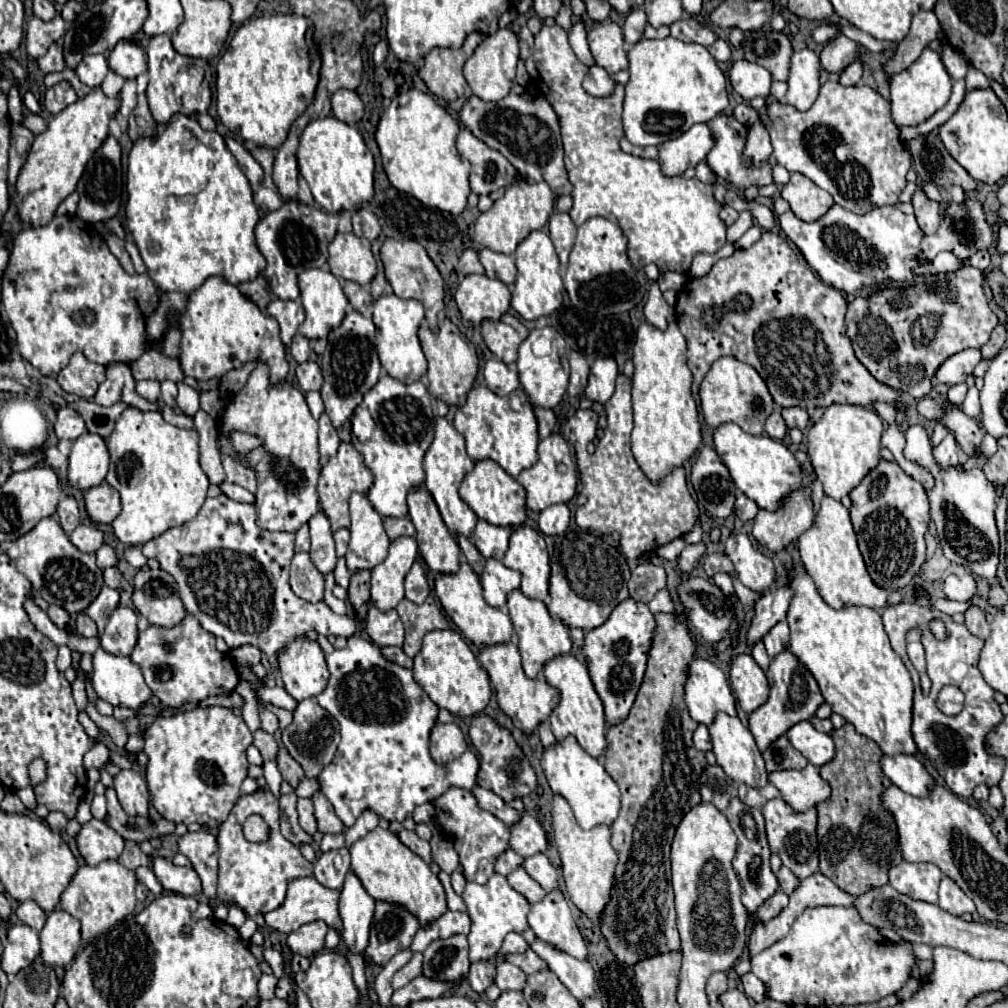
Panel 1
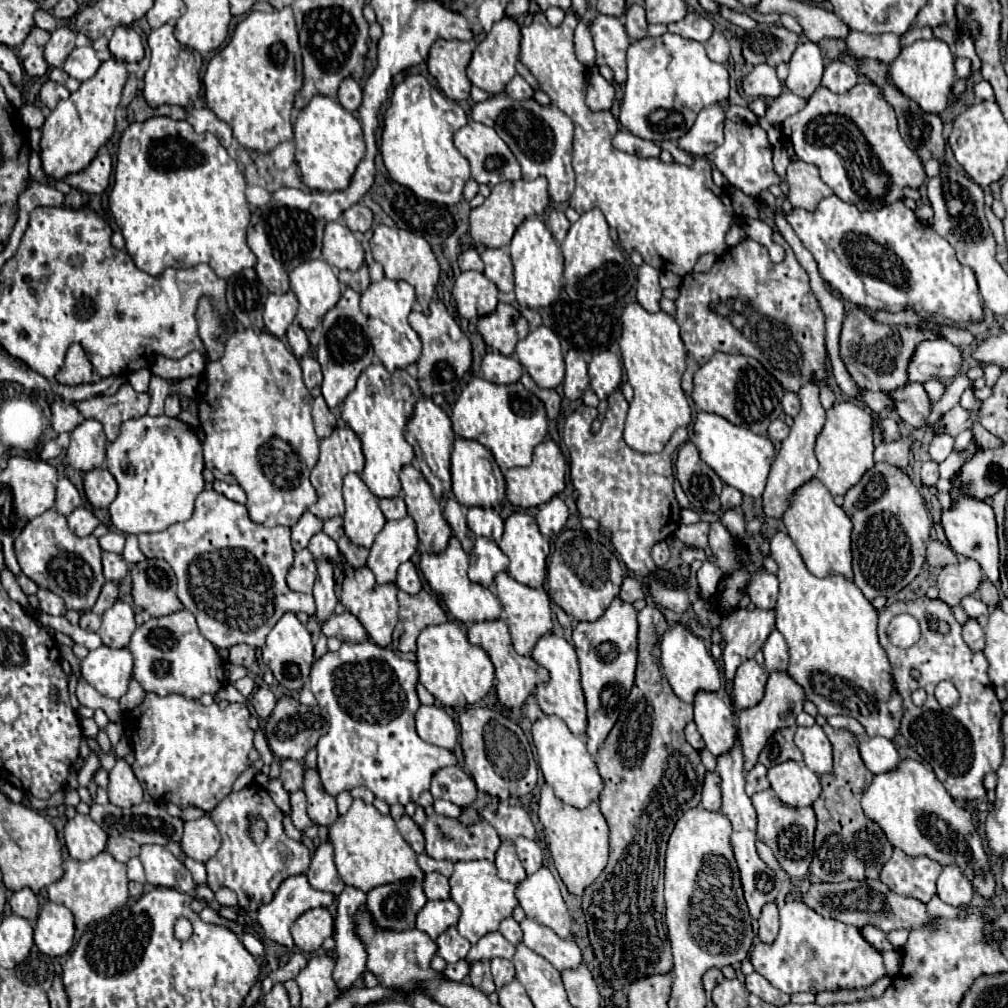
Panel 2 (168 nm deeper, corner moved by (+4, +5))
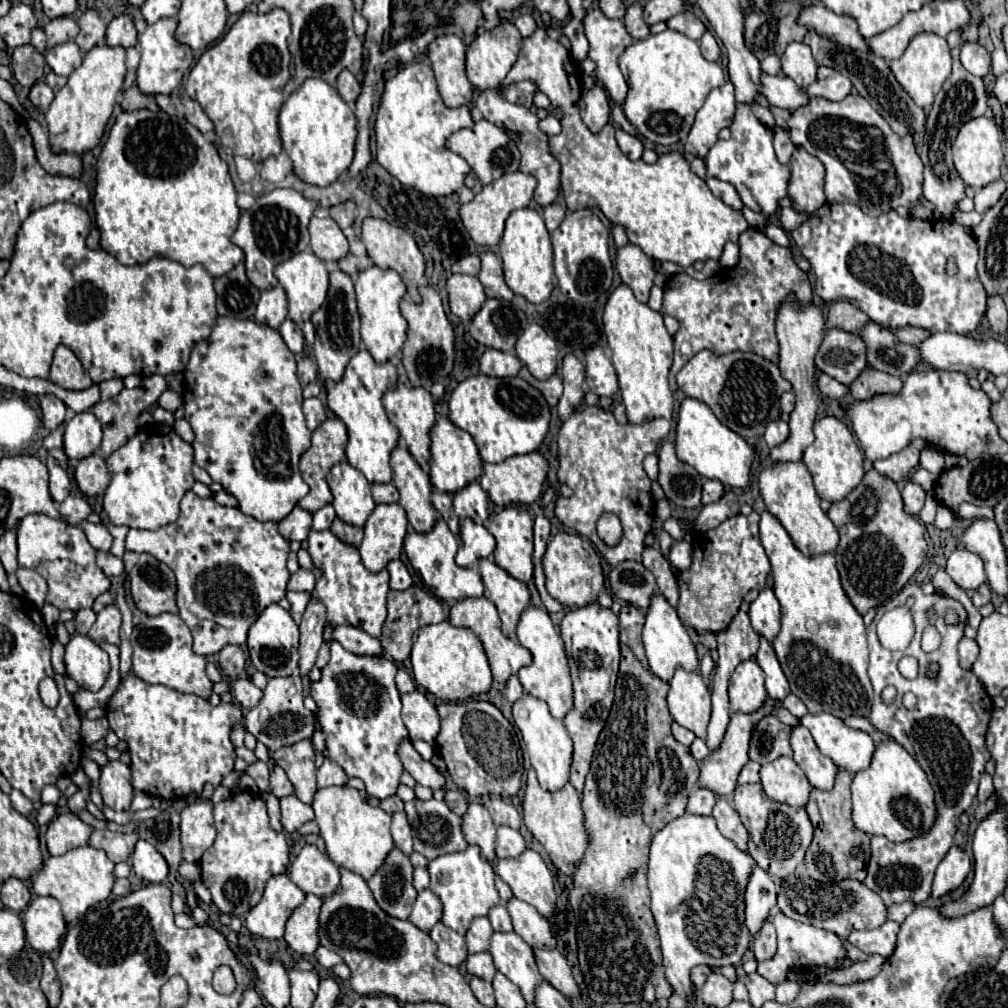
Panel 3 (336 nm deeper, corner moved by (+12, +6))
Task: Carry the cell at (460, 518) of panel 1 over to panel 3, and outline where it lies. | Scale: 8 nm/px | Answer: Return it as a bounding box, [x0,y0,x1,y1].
[383,382,435,470]

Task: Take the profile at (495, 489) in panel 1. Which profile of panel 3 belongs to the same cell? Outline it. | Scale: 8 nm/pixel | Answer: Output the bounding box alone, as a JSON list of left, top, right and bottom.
[429,418,481,494]

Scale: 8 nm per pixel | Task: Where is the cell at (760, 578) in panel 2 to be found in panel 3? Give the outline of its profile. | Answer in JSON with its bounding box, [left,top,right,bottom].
[749,588,781,642]

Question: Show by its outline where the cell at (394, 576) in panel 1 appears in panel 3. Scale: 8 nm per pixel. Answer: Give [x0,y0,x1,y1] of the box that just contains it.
[359,504,407,572]

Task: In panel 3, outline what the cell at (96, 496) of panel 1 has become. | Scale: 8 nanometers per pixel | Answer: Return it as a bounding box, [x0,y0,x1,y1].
[75,454,111,496]

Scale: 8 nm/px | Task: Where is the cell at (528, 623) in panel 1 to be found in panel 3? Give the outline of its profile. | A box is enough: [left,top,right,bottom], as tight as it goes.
[477,558,531,638]

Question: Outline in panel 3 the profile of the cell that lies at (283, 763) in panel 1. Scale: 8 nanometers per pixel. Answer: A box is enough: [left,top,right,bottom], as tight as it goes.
[269,766,293,798]

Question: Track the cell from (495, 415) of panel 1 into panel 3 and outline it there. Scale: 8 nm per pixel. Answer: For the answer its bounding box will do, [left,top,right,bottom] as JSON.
[449,374,551,464]

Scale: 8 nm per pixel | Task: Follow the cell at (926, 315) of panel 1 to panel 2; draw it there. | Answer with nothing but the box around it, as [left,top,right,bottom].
[841,307,939,391]

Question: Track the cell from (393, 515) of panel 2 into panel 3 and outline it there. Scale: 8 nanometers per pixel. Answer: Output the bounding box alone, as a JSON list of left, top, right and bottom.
[371,482,399,504]

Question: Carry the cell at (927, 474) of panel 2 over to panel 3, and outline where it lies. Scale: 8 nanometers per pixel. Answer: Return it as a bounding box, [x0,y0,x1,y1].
[901,482,925,516]

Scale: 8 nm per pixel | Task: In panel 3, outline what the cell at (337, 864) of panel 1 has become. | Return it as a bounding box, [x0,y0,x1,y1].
[289,846,339,898]

